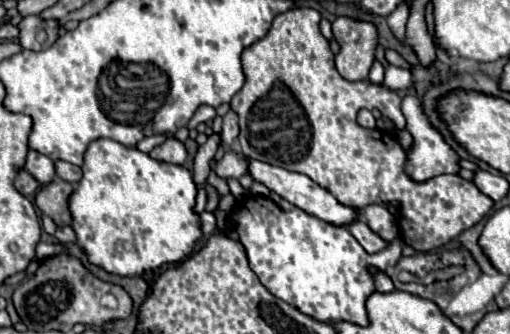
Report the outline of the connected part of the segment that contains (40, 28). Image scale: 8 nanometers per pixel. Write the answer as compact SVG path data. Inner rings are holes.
M26 16L20 22L20 44L28 50L46 50L58 38L58 20L44 20L40 16Z

